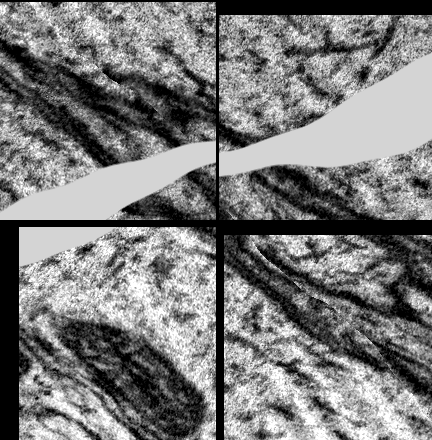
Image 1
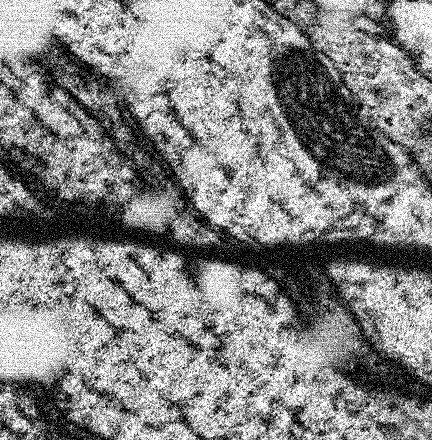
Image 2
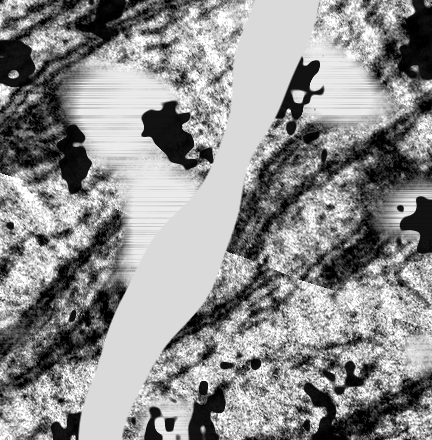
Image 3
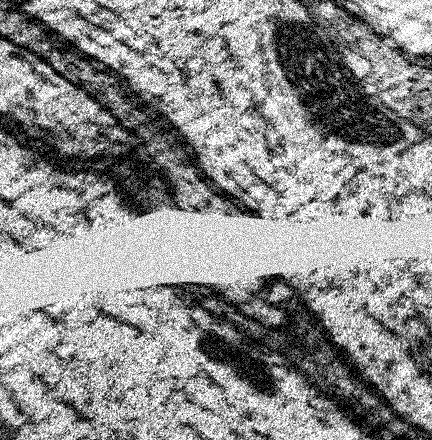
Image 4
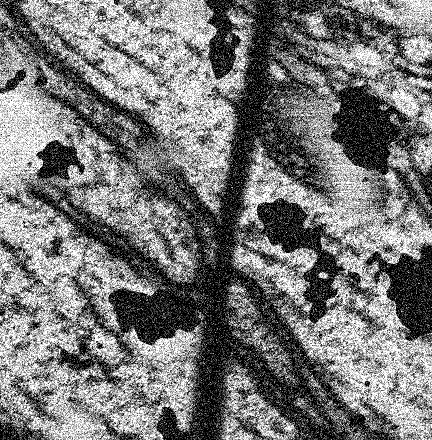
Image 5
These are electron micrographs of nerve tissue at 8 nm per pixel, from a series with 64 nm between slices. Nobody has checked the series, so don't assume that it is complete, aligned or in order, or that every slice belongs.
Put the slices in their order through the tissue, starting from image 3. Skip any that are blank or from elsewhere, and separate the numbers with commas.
3, 1, 5, 2, 4

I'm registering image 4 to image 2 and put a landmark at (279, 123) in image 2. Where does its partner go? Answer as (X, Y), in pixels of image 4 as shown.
(283, 91)

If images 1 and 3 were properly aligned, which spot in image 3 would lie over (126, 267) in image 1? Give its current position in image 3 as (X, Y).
(25, 209)

